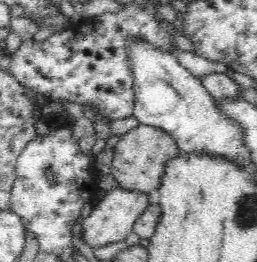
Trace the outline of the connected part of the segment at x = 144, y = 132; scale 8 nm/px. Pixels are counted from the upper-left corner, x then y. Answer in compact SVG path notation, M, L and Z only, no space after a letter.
M138 124L117 141L113 151L111 174L122 189L155 194L167 163L179 153L176 140L170 134L157 127Z

